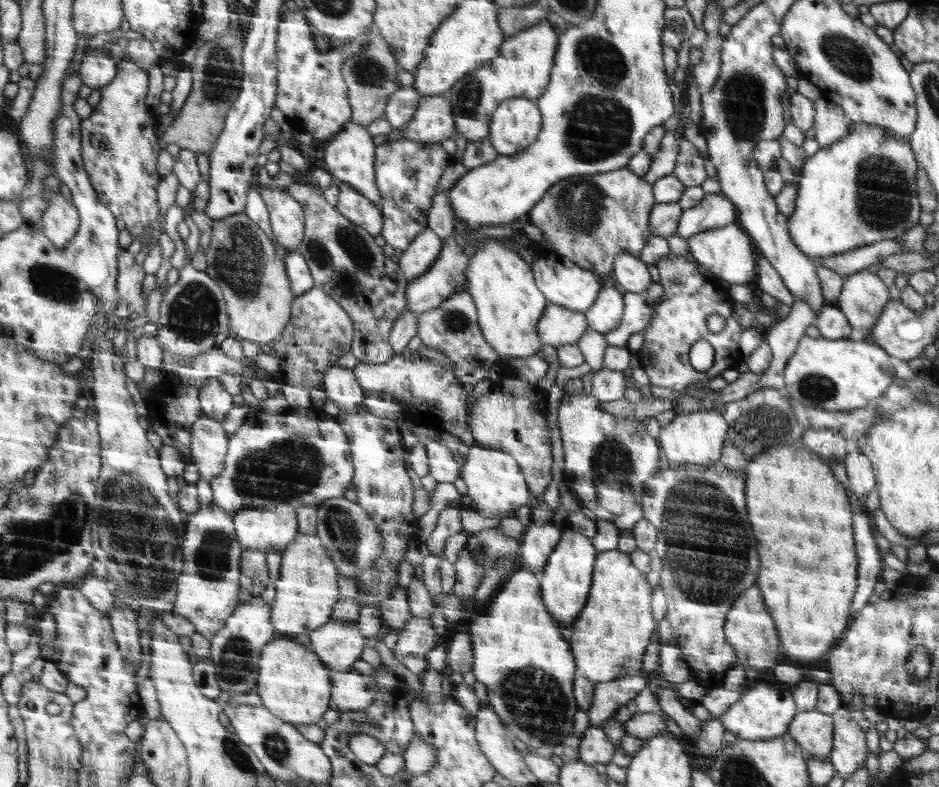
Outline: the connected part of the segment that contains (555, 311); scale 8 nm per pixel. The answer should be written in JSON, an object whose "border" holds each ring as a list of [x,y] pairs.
{"border":[[[551,304],[540,319],[539,336],[547,346],[558,348],[568,344],[576,345],[589,326],[590,322],[584,313]]]}

